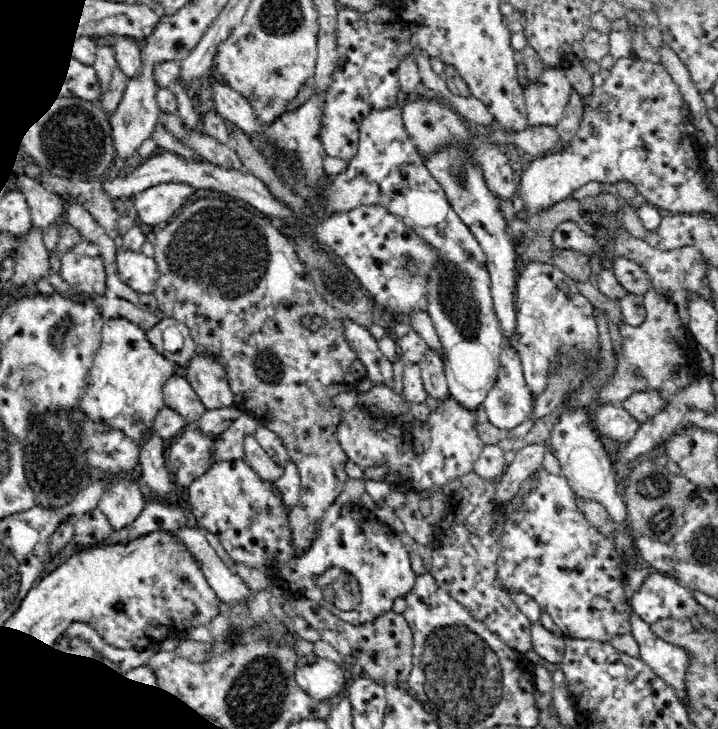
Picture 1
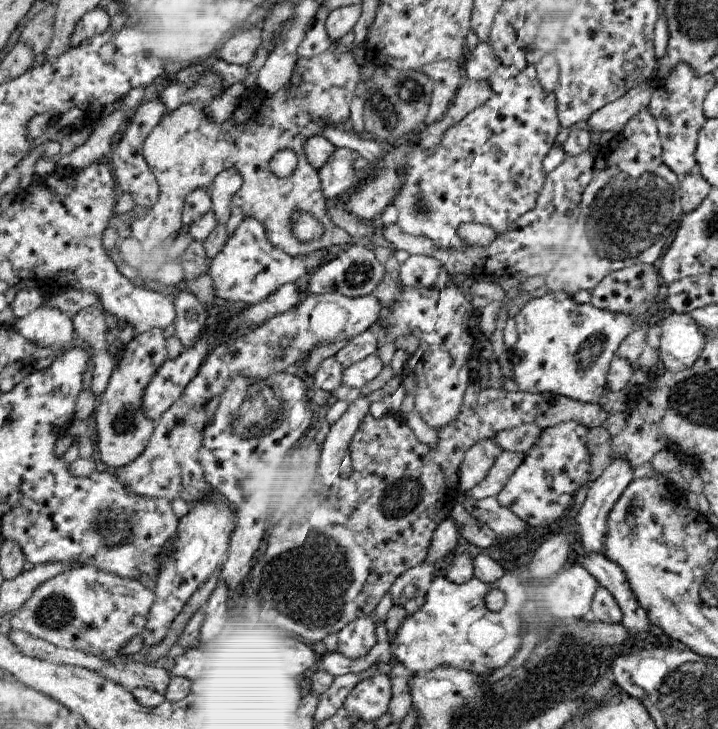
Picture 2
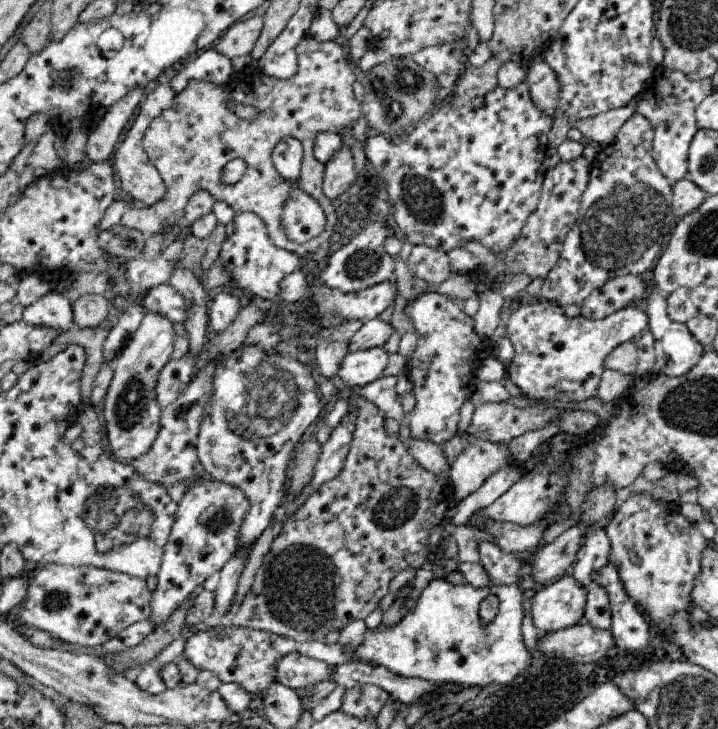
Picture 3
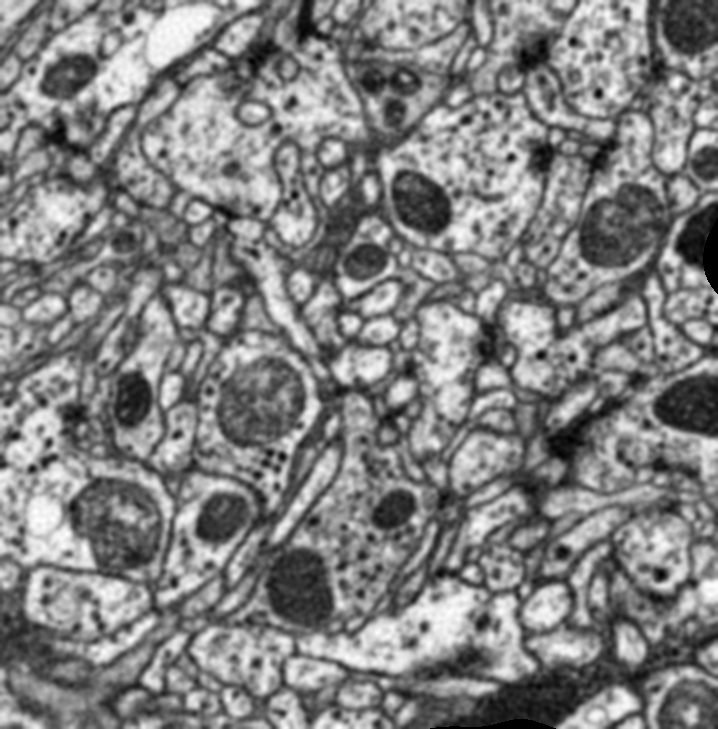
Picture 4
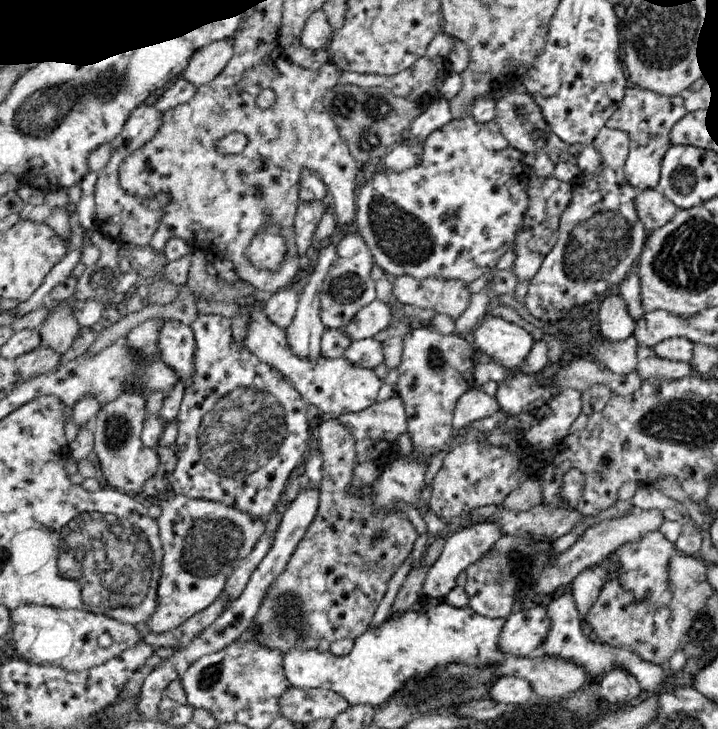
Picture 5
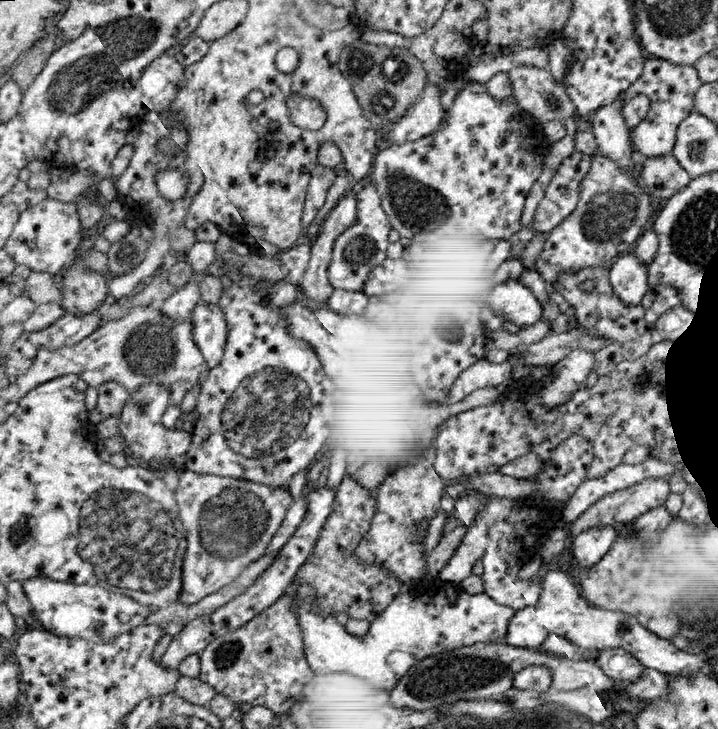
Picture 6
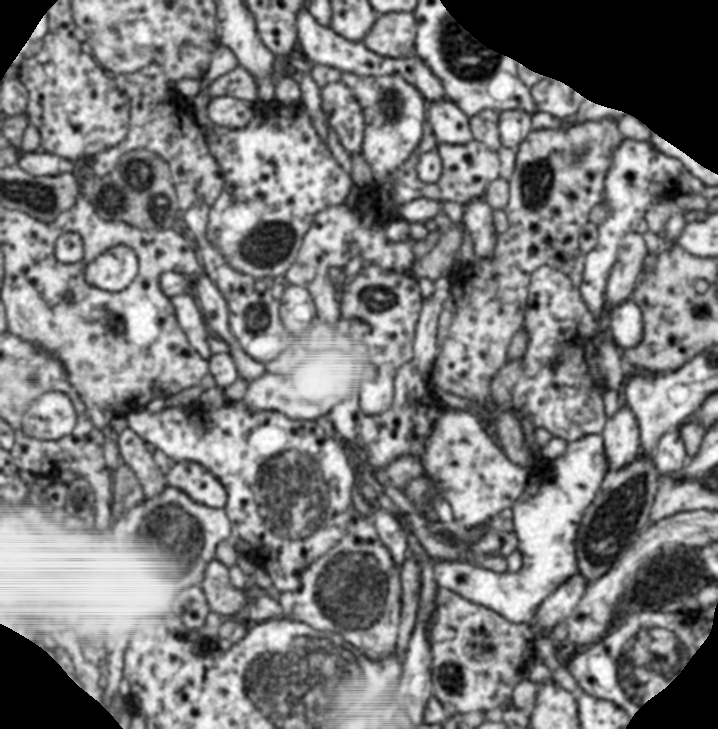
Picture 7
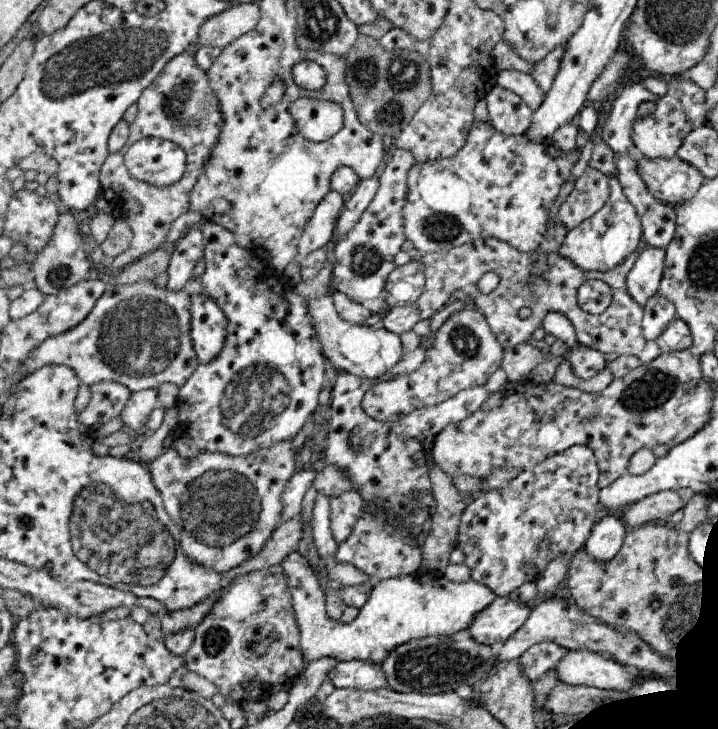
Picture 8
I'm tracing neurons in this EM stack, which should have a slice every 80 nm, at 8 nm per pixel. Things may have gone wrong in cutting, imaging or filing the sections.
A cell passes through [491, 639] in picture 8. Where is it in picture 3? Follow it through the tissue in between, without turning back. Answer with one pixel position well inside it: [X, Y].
[563, 604]

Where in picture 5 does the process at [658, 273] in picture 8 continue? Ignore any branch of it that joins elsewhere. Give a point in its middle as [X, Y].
[617, 323]

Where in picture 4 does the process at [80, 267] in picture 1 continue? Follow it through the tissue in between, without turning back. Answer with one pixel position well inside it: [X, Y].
[358, 696]

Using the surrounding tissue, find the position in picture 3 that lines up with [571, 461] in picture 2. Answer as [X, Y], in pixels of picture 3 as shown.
[567, 470]

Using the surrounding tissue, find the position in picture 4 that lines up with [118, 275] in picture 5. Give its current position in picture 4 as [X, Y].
[139, 241]

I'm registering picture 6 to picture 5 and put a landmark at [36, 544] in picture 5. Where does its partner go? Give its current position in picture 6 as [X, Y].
[57, 518]

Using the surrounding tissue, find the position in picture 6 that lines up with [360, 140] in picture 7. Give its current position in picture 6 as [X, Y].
[564, 215]

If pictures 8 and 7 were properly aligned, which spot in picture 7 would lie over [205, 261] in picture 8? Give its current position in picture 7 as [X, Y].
[151, 443]

